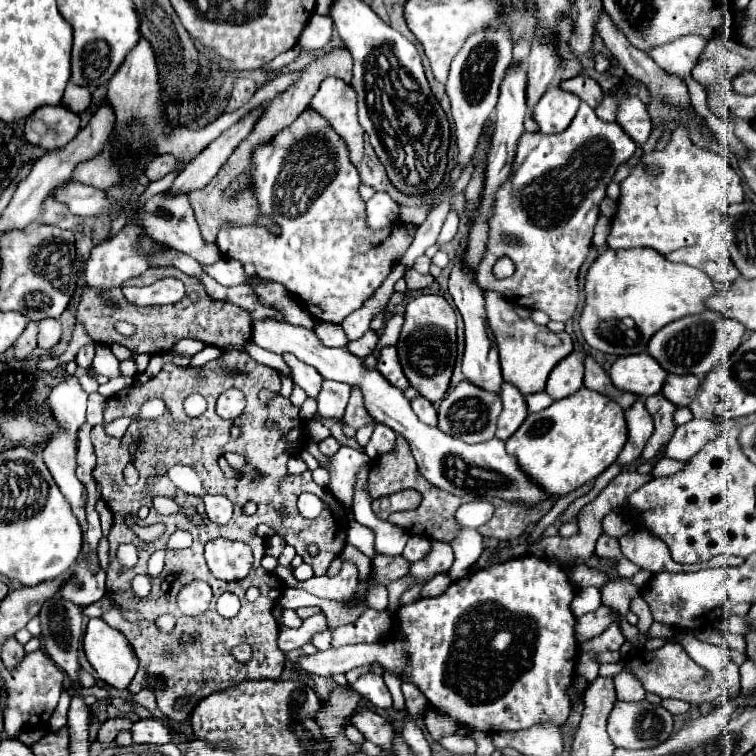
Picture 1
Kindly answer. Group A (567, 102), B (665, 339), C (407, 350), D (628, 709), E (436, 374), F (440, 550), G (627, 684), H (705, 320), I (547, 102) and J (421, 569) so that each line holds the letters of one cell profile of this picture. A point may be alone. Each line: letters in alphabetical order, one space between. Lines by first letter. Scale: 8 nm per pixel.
A I
B H
C E
D
F J
G

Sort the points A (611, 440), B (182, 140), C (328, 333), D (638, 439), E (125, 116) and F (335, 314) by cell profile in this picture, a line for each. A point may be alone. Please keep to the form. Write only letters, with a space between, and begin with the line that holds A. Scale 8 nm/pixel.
A
B E
C
D
F

